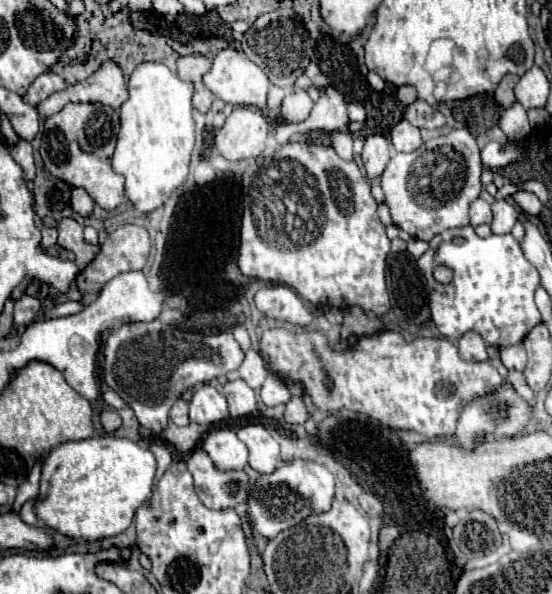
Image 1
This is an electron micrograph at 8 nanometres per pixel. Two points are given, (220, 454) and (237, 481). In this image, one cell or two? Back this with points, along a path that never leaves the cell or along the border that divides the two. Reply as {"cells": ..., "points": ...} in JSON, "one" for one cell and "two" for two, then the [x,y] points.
{"cells":"two","points":[[200,446],[209,455],[209,458],[211,458],[213,464],[217,467],[217,470],[247,470]]}

